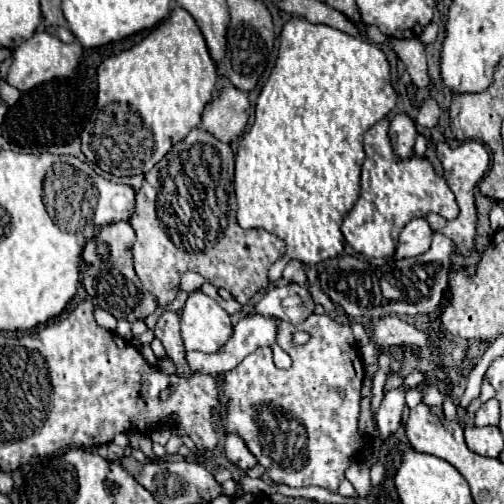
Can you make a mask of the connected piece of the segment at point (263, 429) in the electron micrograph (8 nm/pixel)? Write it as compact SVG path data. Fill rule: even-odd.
M311 314L297 328L309 334L309 342L301 348L291 344L291 334L295 330L293 324L285 320L277 322L277 344L291 356L293 366L287 370L279 370L273 364L273 354L269 346L257 348L249 354L237 368L223 374L221 394L225 400L225 416L219 416L219 424L225 434L237 434L251 454L265 466L269 478L277 484L301 488L301 486L321 486L327 490L337 490L339 482L345 478L345 470L355 460L355 456L367 448L367 440L357 434L357 418L359 418L359 400L361 400L361 384L365 376L363 362L359 358L359 350L349 326L335 324L327 314ZM337 388L343 388L345 396L337 396Z

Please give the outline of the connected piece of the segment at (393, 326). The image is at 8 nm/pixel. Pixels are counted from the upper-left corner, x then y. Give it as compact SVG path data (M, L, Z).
M395 314L383 316L373 326L373 338L383 348L399 346L399 344L414 344L419 346L419 348L425 348L433 343L433 338L427 332L423 332L423 330L403 322L403 320L399 320Z

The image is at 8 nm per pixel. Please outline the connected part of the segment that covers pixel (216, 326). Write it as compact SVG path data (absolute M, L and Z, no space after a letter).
M201 290L189 292L189 298L179 312L181 318L181 336L187 350L217 352L219 346L231 336L231 318Z

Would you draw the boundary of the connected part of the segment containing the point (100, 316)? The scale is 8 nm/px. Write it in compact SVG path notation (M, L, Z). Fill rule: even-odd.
M95 310L95 320L97 320L97 324L101 326L101 328L105 328L105 330L109 330L109 332L115 332L115 326L117 326L117 320L109 314L109 312L105 312L105 310Z

